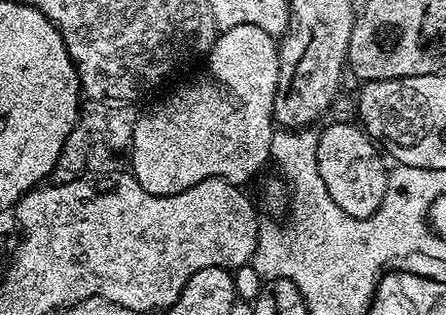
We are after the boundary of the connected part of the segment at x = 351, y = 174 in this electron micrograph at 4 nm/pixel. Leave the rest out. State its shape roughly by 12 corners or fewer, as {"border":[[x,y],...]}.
{"border":[[355,123],[317,135],[318,174],[347,215],[367,218],[387,167]]}

